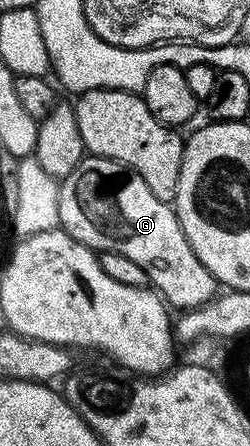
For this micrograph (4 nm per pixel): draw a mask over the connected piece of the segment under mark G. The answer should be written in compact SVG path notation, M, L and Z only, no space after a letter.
M83 156L77 167L59 184L58 223L63 233L82 245L98 253L116 251L127 259L132 259L132 263L144 267L150 285L161 294L167 306L174 308L175 305L178 311L198 309L201 305L207 305L219 292L219 282L214 280L208 267L204 267L204 263L200 263L200 259L192 251L180 227L173 204L156 199L156 195L148 191L146 180L136 170L121 165L110 157Z

